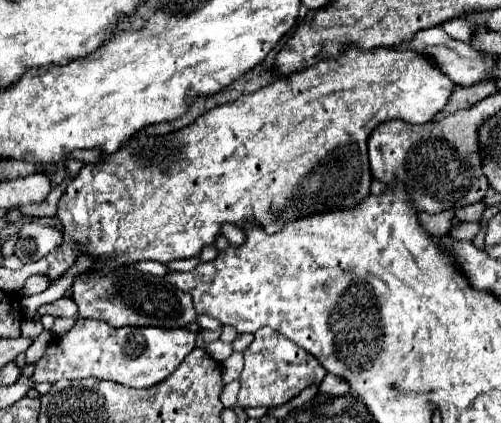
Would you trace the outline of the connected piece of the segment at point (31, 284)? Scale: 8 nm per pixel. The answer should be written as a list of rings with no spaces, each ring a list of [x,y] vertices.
[[[38,275],[28,277],[28,279],[24,281],[24,285],[22,285],[22,295],[24,295],[24,297],[30,297],[30,295],[36,295],[36,293],[46,291],[46,289],[48,289],[48,283],[46,283],[46,281],[40,281],[40,279],[42,279],[42,277],[38,277]]]

